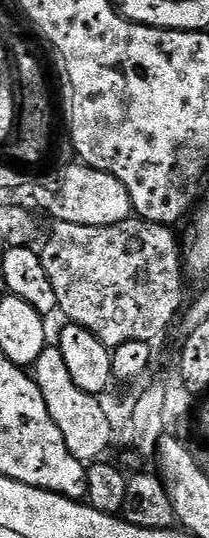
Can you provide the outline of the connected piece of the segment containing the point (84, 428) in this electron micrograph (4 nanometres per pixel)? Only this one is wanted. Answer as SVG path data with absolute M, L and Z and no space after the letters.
M46 345L43 353L39 353L39 357L33 362L31 374L37 383L39 393L43 395L47 413L51 413L74 459L86 465L100 460L104 456L101 454L108 449L109 442L113 439L113 427L109 424L109 415L101 408L102 400L98 396L83 393L71 381L71 373L67 373L67 361L63 361L60 346Z

